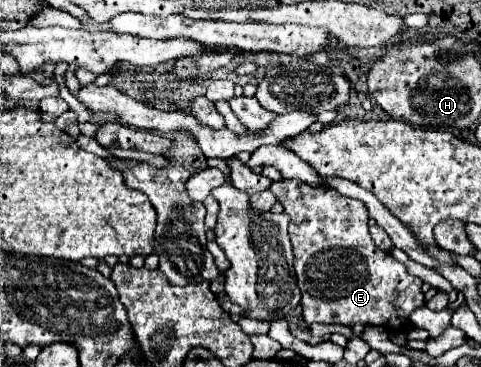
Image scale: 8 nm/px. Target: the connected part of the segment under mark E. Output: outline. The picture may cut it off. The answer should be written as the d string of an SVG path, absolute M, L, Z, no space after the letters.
M300 180L270 184L284 212L290 216L294 270L302 292L302 316L308 324L374 324L392 330L392 320L406 324L408 314L424 306L422 280L408 274L406 266L374 246L368 232L364 202L346 198L336 190L310 188Z

